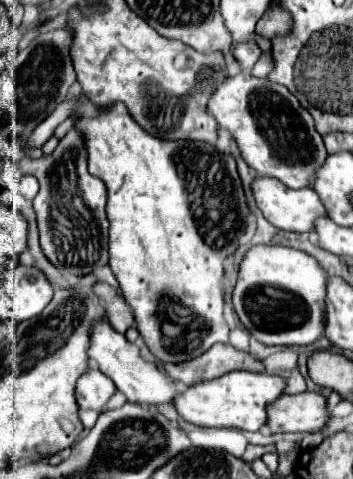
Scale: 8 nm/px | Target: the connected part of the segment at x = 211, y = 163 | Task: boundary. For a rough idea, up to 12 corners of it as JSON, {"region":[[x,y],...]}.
{"region":[[80,98],[110,268],[158,362],[228,344],[236,160]]}

